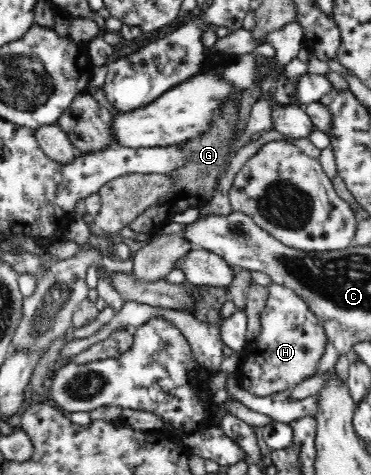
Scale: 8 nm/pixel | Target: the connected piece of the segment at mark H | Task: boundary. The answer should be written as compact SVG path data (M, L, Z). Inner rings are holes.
M276 282L266 288L266 305L260 311L258 335L242 347L241 365L235 372L239 385L258 397L293 389L305 377L311 376L326 351L327 343L323 325L292 289Z

